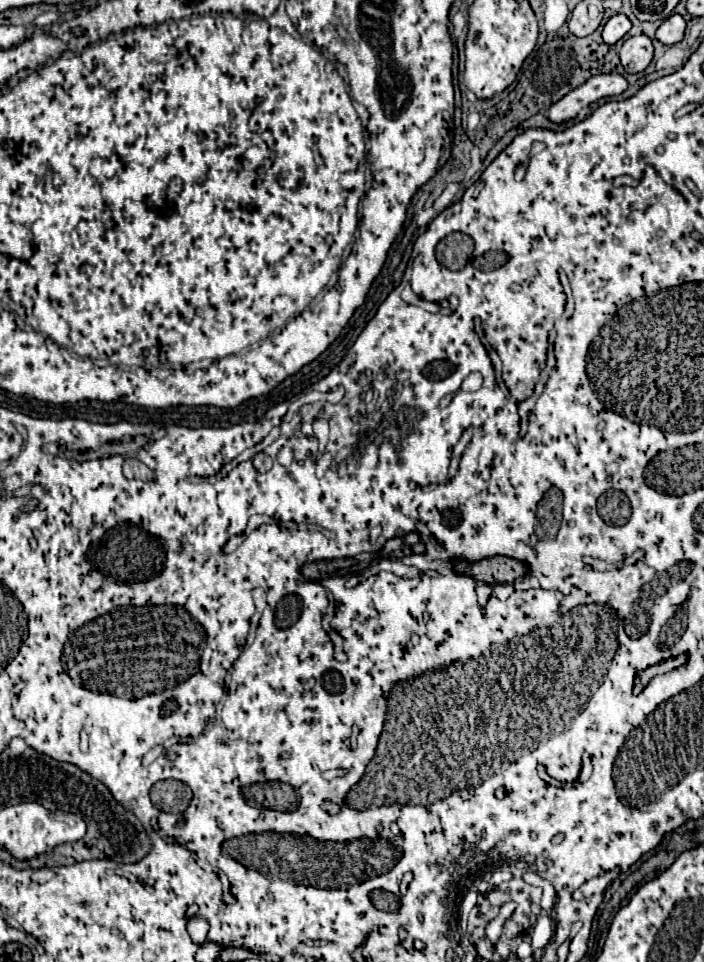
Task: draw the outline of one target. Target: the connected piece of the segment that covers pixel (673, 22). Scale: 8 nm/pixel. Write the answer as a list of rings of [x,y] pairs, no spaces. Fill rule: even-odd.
[[[672,14],[660,24],[660,28],[656,30],[656,38],[662,44],[676,44],[684,38],[684,30],[686,30],[686,20],[680,14]]]

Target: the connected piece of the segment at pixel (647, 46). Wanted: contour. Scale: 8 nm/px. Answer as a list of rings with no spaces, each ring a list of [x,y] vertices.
[[[644,34],[638,36],[630,36],[628,40],[624,40],[622,48],[620,48],[620,60],[626,72],[634,74],[634,72],[642,72],[646,70],[646,66],[652,62],[652,40]]]

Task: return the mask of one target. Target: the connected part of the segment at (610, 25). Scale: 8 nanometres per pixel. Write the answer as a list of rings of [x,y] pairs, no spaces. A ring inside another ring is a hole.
[[[614,14],[606,22],[606,26],[602,30],[602,38],[604,38],[606,44],[616,44],[630,28],[632,28],[632,24],[630,24],[630,20],[628,20],[626,14]]]

